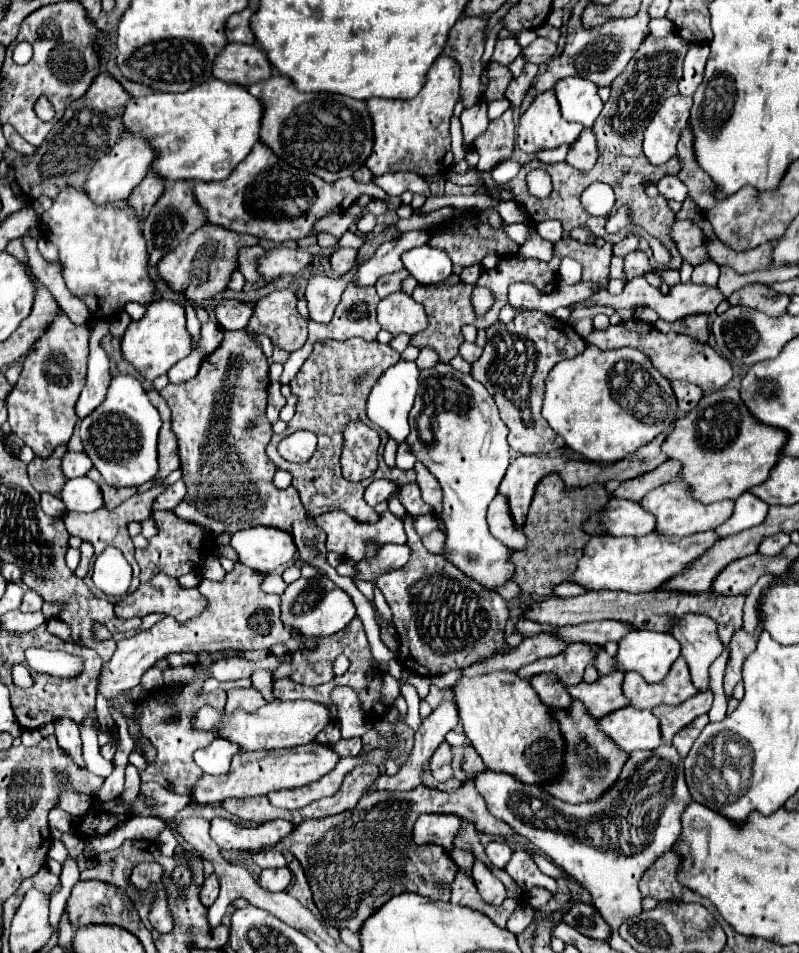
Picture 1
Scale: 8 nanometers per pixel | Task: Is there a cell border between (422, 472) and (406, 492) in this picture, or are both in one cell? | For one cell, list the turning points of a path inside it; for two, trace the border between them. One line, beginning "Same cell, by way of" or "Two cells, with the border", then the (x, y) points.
Two cells, with the border (417, 481), (417, 484), (419, 485), (422, 494), (422, 499), (434, 508), (434, 513)

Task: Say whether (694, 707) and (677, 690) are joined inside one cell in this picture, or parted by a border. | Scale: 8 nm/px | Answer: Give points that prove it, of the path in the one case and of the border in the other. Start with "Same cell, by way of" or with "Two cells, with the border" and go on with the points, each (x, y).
Two cells, with the border (652, 709), (661, 704), (669, 706), (682, 704), (685, 700), (697, 696), (703, 690)

